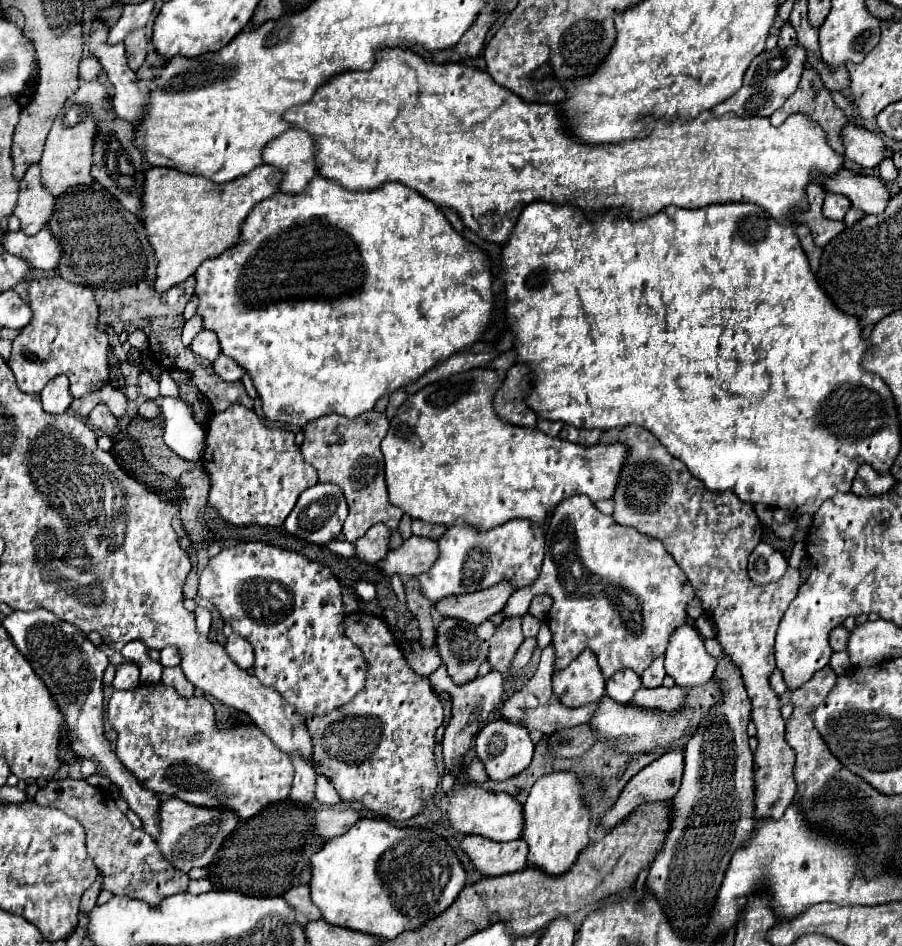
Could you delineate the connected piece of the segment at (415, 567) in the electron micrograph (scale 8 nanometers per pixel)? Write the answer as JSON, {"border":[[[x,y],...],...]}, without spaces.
{"border":[[[410,536],[398,550],[390,550],[378,568],[390,576],[420,576],[432,568],[438,558],[438,544],[430,538]]]}

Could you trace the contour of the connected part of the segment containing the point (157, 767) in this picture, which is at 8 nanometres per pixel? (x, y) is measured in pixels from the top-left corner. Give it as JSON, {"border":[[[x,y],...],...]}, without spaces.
{"border":[[[142,684],[134,690],[116,690],[108,702],[108,720],[118,734],[116,754],[138,782],[156,794],[168,794],[202,808],[234,810],[238,820],[256,816],[262,808],[288,798],[294,778],[290,756],[280,752],[274,742],[254,724],[234,724],[220,728],[214,706],[206,698],[182,698],[174,686]]]}

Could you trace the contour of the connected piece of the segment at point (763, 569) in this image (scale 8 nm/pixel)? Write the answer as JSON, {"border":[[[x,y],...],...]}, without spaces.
{"border":[[[760,542],[750,554],[748,574],[754,584],[776,582],[784,576],[786,568],[788,568],[788,562],[782,556],[782,552],[778,552],[774,546],[766,542]]]}

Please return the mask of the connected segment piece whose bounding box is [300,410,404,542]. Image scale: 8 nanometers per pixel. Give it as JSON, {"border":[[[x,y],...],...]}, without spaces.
{"border":[[[370,410],[368,414],[360,414],[354,420],[348,420],[338,414],[328,414],[318,418],[316,422],[308,422],[302,428],[304,444],[302,454],[308,464],[318,470],[320,482],[334,482],[342,488],[350,514],[344,522],[344,536],[348,542],[356,542],[362,538],[370,526],[386,524],[388,528],[398,528],[404,512],[388,502],[386,482],[384,482],[384,458],[380,452],[380,442],[388,432],[388,418],[384,412]]]}

